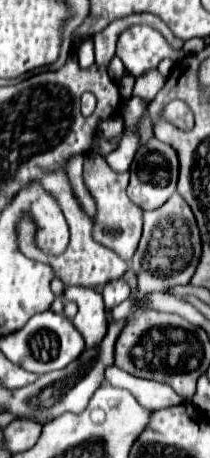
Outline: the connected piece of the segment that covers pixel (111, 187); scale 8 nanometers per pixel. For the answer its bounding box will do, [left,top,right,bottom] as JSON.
[84,152,142,262]

